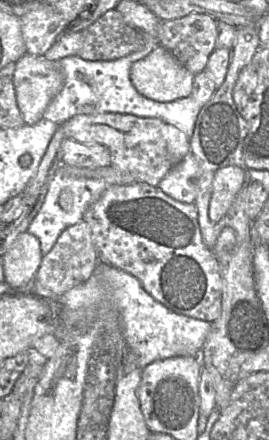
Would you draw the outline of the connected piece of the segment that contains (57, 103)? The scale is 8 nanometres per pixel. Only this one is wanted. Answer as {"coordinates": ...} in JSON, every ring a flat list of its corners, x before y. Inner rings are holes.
{"coordinates":[[147,33,142,34,144,35,144,46,140,50,119,59,88,61,79,56,68,56,58,61,64,75,64,85,44,111,43,119,61,125,78,114,131,114,141,118,158,118,174,125,190,139,194,132,197,117,203,107,202,104,190,96,173,102,156,102,139,94,131,83,130,69,133,63,145,58,159,46,158,39,154,39,152,35]]}

